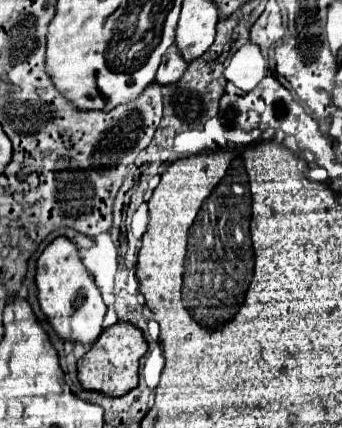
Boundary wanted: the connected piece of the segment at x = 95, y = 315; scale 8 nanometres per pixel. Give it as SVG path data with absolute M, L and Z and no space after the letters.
M57 236L37 260L37 298L43 314L63 340L93 342L103 332L103 316L107 306L101 298L99 286L85 268L77 244L67 236Z

